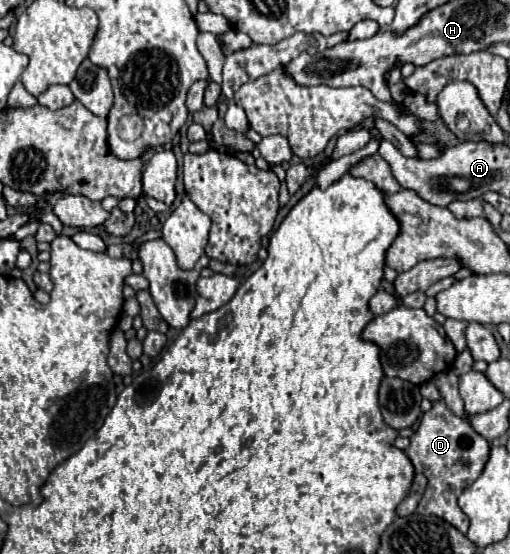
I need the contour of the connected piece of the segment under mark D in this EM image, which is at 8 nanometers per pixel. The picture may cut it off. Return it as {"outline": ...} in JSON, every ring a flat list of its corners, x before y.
{"outline":[[434,402,432,410,420,418,420,428,410,438,410,446,406,448,408,458,412,460,416,472,422,472,428,478,428,488,418,504,418,514,438,516,452,526,456,526,462,534,468,532,468,518,458,506,458,496,466,486,470,486,480,472,490,454,490,444,468,424,468,420,452,414,444,402]]}

